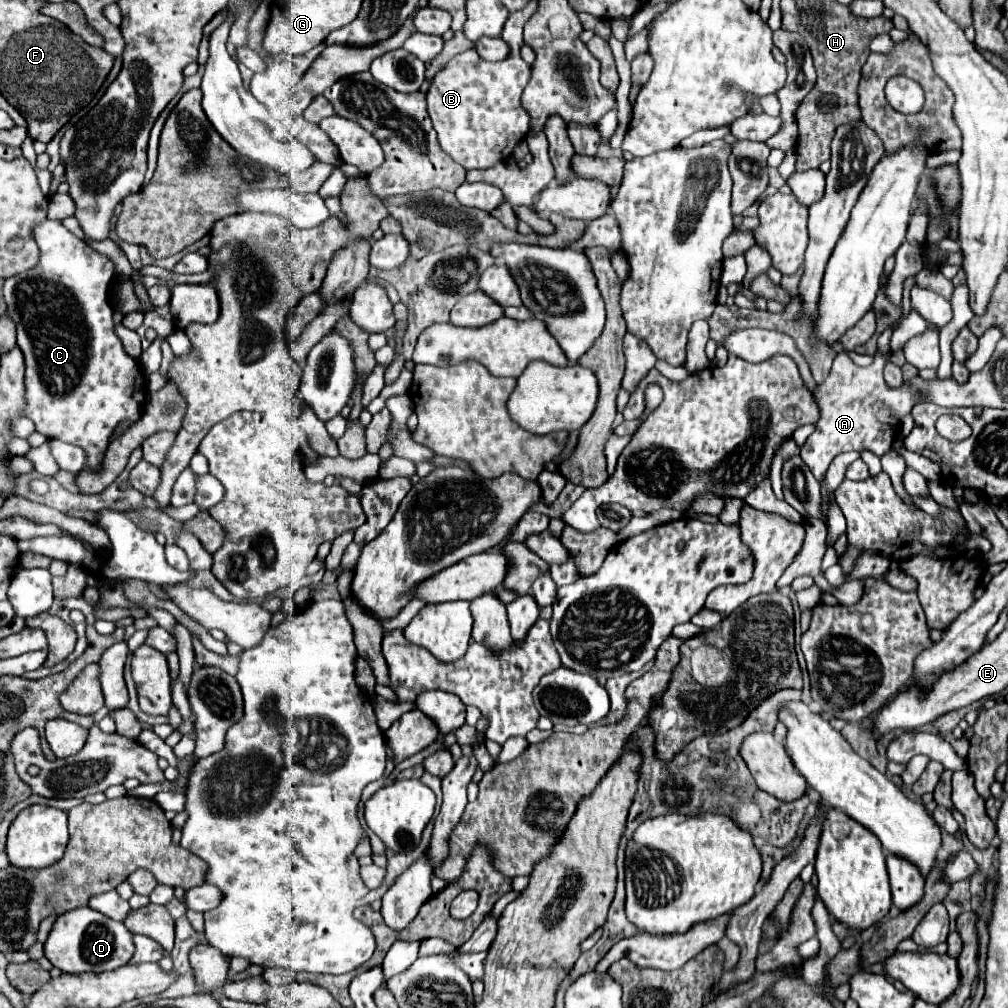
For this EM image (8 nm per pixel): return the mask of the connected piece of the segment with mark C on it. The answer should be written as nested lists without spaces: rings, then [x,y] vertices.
[[[59,220],[41,222],[35,226],[33,234],[41,250],[39,264],[7,278],[3,286],[3,296],[9,308],[7,314],[17,324],[17,346],[25,356],[25,416],[35,422],[37,432],[43,436],[81,446],[87,452],[85,466],[99,470],[113,428],[123,420],[137,422],[145,402],[143,382],[137,382],[139,364],[125,354],[111,320],[113,308],[107,294],[115,278],[115,266],[107,256],[95,252],[81,238],[73,236]]]

